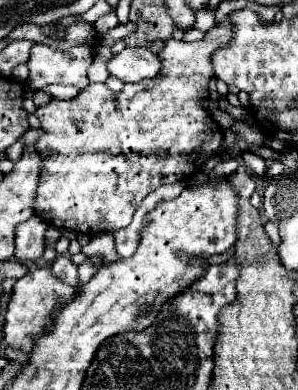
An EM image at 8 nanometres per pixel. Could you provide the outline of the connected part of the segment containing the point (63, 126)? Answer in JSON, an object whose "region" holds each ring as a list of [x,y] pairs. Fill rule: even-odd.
{"region":[[[224,17],[222,23],[216,23],[202,41],[196,43],[184,43],[184,41],[174,41],[168,39],[164,51],[158,55],[162,59],[162,71],[156,79],[144,79],[140,83],[132,83],[132,85],[124,85],[124,89],[120,93],[112,93],[104,83],[90,83],[84,91],[80,91],[78,97],[70,99],[70,101],[60,101],[60,99],[52,99],[48,105],[38,107],[36,117],[40,119],[40,129],[44,131],[40,135],[40,139],[36,141],[34,149],[38,151],[38,155],[42,157],[42,175],[40,175],[40,183],[38,183],[38,191],[36,191],[36,199],[34,199],[34,213],[46,221],[48,225],[54,225],[58,229],[70,229],[82,235],[98,235],[98,233],[112,233],[116,229],[124,229],[132,223],[132,215],[138,209],[138,205],[142,203],[142,199],[152,193],[154,189],[158,189],[160,185],[166,183],[178,183],[184,181],[186,177],[196,175],[198,171],[202,171],[202,165],[216,155],[216,151],[222,145],[222,129],[218,127],[218,123],[214,123],[210,119],[210,113],[204,105],[204,101],[210,97],[210,87],[208,81],[214,77],[214,69],[212,69],[212,55],[214,51],[226,47],[226,43],[230,43],[230,35],[234,35],[234,31],[230,31],[230,17]]]}

